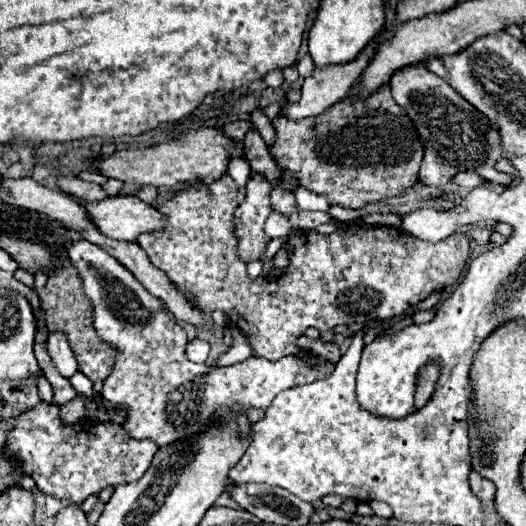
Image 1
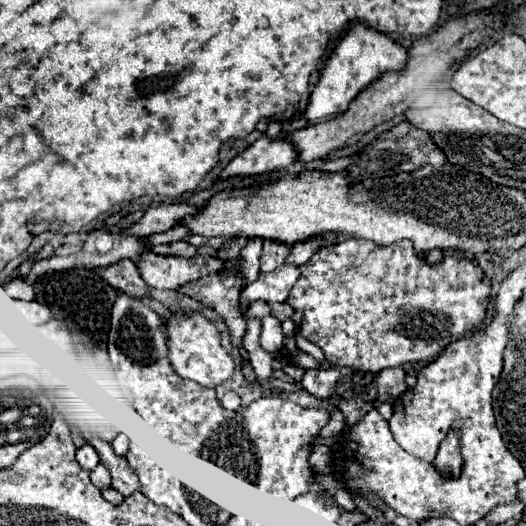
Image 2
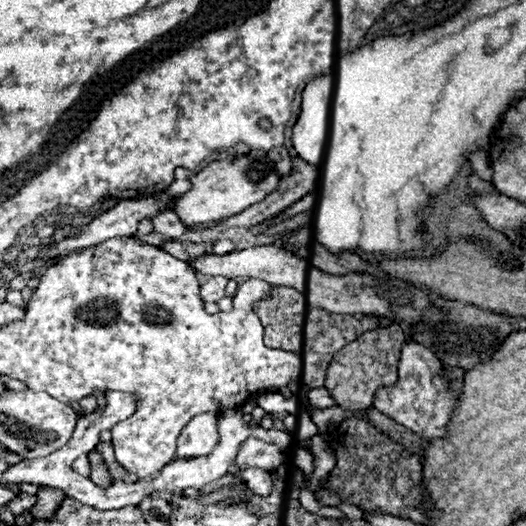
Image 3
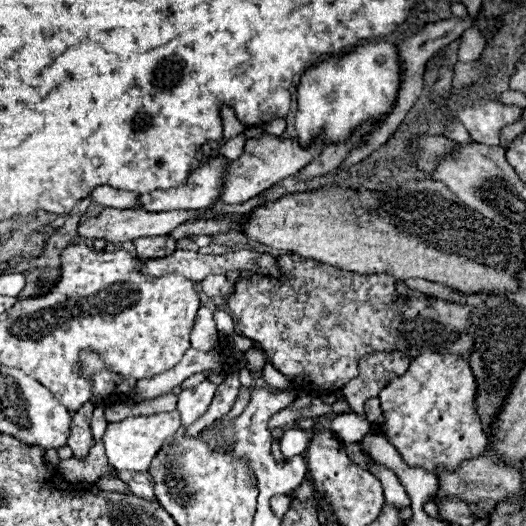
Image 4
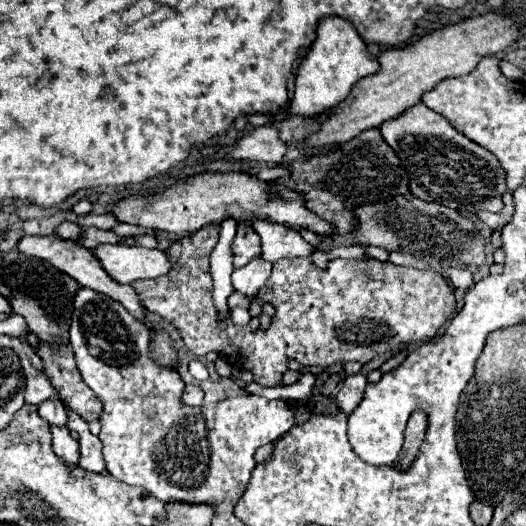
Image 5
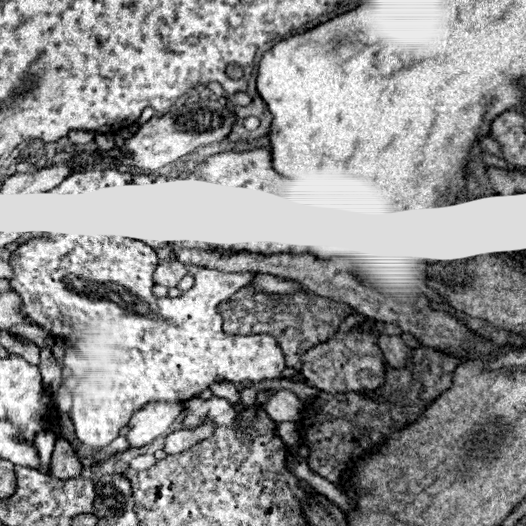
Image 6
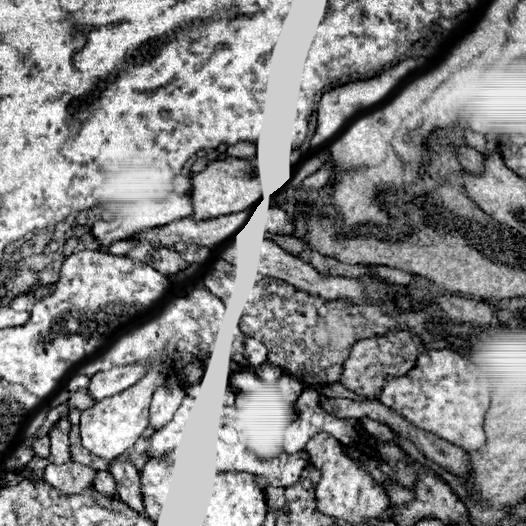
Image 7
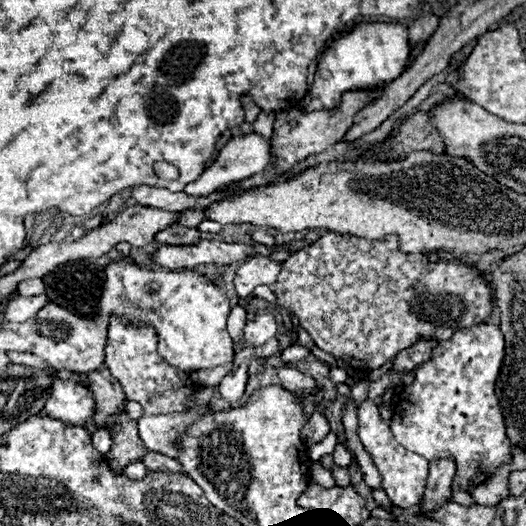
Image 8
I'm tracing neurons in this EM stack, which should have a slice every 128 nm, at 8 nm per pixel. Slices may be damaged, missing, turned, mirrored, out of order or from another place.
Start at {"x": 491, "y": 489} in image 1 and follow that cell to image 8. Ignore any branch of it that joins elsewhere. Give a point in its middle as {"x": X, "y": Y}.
{"x": 519, "y": 480}

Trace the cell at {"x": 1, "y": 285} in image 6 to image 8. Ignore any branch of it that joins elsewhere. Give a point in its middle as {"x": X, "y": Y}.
{"x": 21, "y": 308}

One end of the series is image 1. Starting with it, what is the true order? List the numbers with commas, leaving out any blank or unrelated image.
1, 5, 2, 8, 4, 7, 3, 6

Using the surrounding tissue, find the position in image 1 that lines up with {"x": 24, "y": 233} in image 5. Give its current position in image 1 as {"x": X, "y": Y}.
{"x": 33, "y": 188}

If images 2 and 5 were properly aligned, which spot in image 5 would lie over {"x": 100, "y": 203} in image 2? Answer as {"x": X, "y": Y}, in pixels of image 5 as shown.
{"x": 71, "y": 195}

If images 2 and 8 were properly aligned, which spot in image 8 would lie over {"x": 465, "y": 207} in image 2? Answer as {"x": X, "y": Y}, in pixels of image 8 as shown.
{"x": 454, "y": 204}

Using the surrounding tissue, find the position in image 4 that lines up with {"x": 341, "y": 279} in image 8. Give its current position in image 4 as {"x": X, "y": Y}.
{"x": 309, "y": 298}

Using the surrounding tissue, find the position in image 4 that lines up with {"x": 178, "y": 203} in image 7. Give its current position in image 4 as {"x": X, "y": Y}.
{"x": 182, "y": 195}

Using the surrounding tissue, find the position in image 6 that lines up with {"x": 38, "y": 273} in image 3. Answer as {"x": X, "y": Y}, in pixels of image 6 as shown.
{"x": 13, "y": 240}

